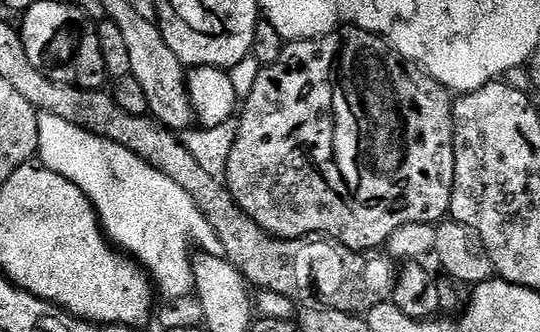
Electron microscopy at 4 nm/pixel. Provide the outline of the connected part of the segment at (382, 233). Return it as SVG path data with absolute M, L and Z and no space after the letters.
M340 27L312 41L288 41L282 47L283 54L272 65L264 64L260 68L255 82L246 90L247 102L244 105L242 102L237 117L239 130L229 151L225 174L225 184L235 205L270 237L293 239L318 235L360 251L375 251L386 246L389 235L397 231L397 227L405 227L405 223L442 222L451 212L451 187L455 177L455 145L451 136L453 101L448 90L433 80L414 77L412 70L382 37L364 29Z

